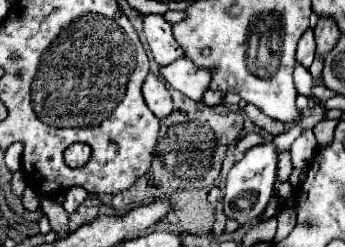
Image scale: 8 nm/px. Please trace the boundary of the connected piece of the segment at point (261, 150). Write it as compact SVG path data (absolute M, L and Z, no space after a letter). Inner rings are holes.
M316 105L301 126L295 124L289 132L275 136L273 142L265 142L263 146L247 150L247 154L231 168L231 172L227 176L227 188L225 188L225 196L223 196L223 212L227 218L231 218L239 224L253 224L255 220L261 218L263 210L267 208L267 202L273 196L273 184L275 184L275 176L277 176L277 152L283 148L291 148L293 140L301 134L301 128L313 128L317 122L325 120L325 112L327 112L325 108Z

